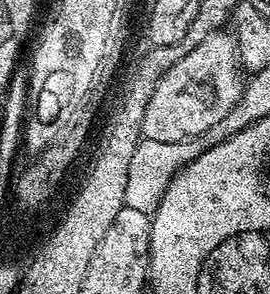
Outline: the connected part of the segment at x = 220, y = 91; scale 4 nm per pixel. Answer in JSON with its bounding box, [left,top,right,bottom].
[142,31,245,144]

